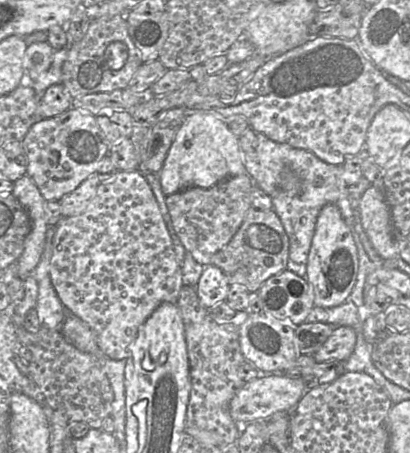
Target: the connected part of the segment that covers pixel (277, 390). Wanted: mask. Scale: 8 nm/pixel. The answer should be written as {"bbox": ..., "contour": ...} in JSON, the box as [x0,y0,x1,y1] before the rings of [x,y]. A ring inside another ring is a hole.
{"bbox":[229,373,307,423],"contour":[[[261,373],[260,377],[244,383],[232,398],[229,405],[230,415],[238,423],[267,420],[277,412],[292,410],[307,390],[301,378],[289,377],[283,374]]]}

